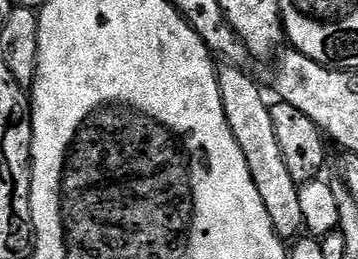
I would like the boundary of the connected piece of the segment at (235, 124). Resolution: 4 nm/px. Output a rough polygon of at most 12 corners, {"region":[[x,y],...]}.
{"region":[[239,65],[221,105],[280,239],[305,227],[268,100]]}

